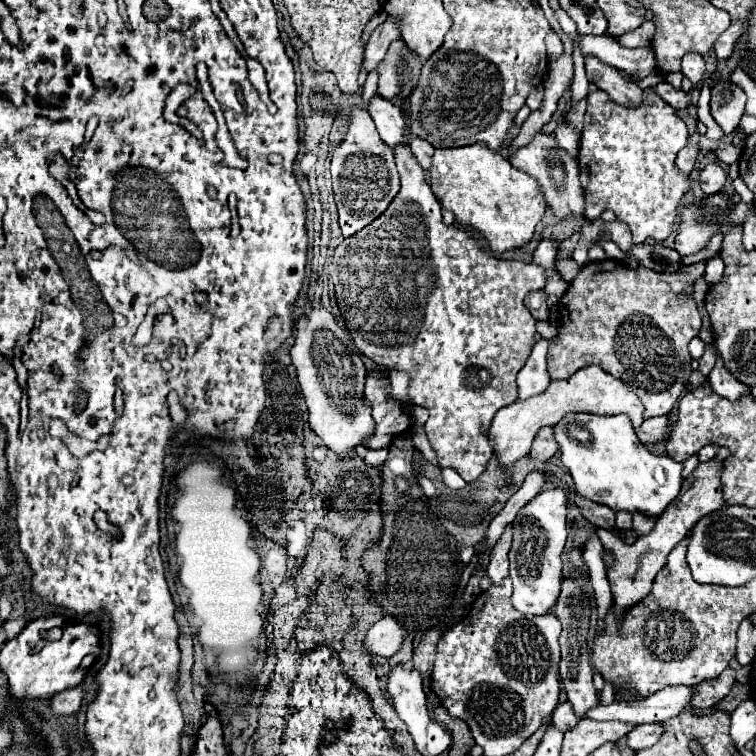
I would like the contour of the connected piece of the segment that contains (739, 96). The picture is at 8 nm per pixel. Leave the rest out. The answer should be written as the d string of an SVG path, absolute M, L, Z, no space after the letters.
M720 82L712 86L710 110L716 124L724 130L724 134L732 134L738 128L740 118L744 114L744 104L746 104L746 94L738 84Z

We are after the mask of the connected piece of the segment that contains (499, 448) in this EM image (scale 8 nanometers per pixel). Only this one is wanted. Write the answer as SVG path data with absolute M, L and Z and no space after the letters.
M600 366L582 368L566 380L550 382L550 386L542 394L532 396L528 400L516 400L510 406L504 406L496 412L490 426L490 442L494 444L494 454L500 460L500 464L510 466L522 456L526 456L530 452L530 446L538 430L544 426L556 426L568 412L588 412L598 416L626 414L632 420L632 424L638 428L642 424L644 406L622 380L612 378Z

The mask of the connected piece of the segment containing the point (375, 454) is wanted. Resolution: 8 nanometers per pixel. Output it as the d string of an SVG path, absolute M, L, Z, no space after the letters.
M386 448L384 450L368 450L368 454L364 456L364 462L372 468L382 468L386 462L386 456L388 456Z

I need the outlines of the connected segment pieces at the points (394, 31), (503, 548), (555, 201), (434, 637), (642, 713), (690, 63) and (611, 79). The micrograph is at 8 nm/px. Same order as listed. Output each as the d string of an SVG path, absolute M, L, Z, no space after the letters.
M384 20L370 36L368 44L366 44L366 50L364 50L364 60L360 64L362 70L370 72L378 66L380 58L386 54L388 46L392 40L398 40L400 38L400 30L396 28L396 22L388 22Z
M506 526L502 538L498 540L498 544L492 548L490 552L490 564L486 568L490 580L494 584L502 582L502 578L508 576L508 550L512 544L512 526Z
M538 132L532 138L532 142L522 146L514 154L510 154L508 160L512 162L514 168L526 170L530 176L534 176L540 182L546 202L554 210L556 218L560 218L560 220L584 218L584 194L580 188L580 180L578 180L578 162L574 158L570 158L568 154L562 154L562 150L558 150L558 142L556 142L554 134L546 136L546 134Z
M430 630L426 632L426 636L422 638L422 642L418 644L418 648L414 650L412 656L412 664L414 668L422 674L422 678L430 676L432 672L432 662L434 662L434 654L436 654L436 642L440 638L440 630Z
M672 686L664 688L648 698L630 700L630 702L612 702L598 704L586 712L590 720L620 720L630 724L646 724L646 722L662 722L678 716L692 698L690 686Z
M686 54L682 58L682 74L692 82L692 84L698 84L704 74L706 74L706 66L704 66L704 58L700 54Z
M584 58L588 80L592 80L600 90L606 90L610 98L622 106L640 106L642 102L642 88L626 80L620 70L598 62L598 58Z

